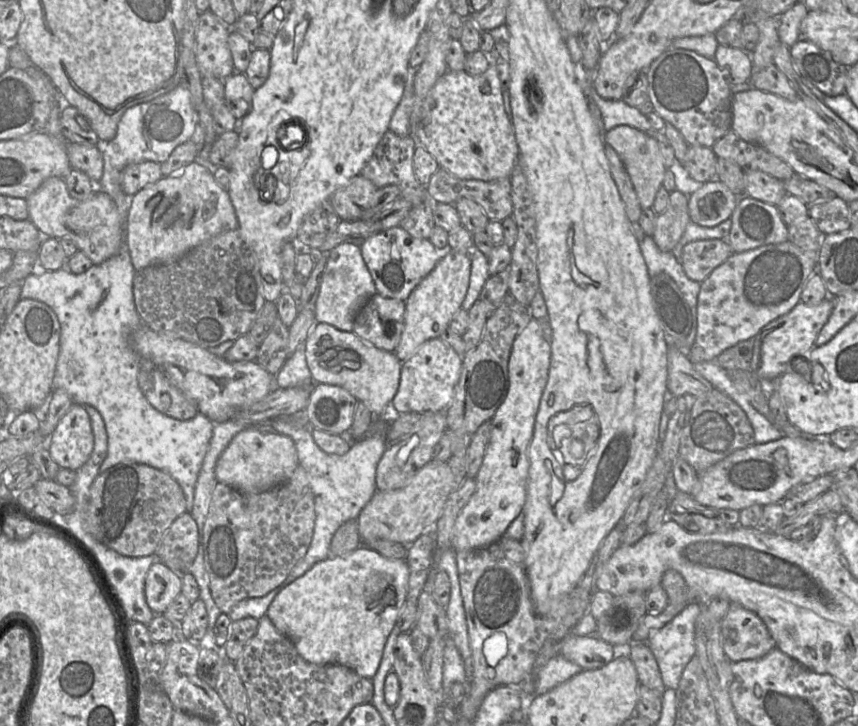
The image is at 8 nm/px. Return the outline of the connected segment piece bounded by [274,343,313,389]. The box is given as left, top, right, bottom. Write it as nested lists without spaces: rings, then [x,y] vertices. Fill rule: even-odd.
[[[302,343],[274,376],[274,384],[275,388],[284,389],[304,385],[310,381],[313,380],[306,362],[305,343]]]

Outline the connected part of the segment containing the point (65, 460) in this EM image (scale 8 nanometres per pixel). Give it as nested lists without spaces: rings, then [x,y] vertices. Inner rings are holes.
[[[72,405],[56,425],[45,448],[59,467],[76,471],[86,463],[94,448],[94,435],[84,406]]]

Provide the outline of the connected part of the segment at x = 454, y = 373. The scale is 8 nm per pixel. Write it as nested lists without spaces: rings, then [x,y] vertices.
[[[440,338],[429,339],[402,362],[398,390],[391,404],[399,413],[446,411],[459,381],[462,356]]]

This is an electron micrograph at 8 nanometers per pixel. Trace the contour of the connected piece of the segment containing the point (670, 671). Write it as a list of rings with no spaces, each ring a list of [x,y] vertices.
[[[695,601],[688,602],[669,623],[652,633],[647,640],[667,689],[677,689],[684,668],[696,655],[695,621],[701,607]]]

